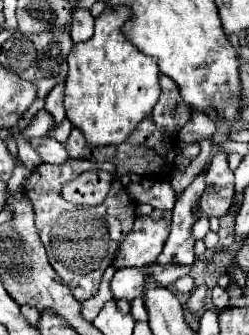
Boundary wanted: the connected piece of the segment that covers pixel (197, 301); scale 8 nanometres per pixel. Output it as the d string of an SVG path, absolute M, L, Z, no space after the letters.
M205 285L195 287L195 289L191 291L191 297L189 297L187 307L189 307L193 313L195 313L195 311L199 311L199 309L203 309L203 299L205 299L205 293L207 293L207 287L205 287Z

